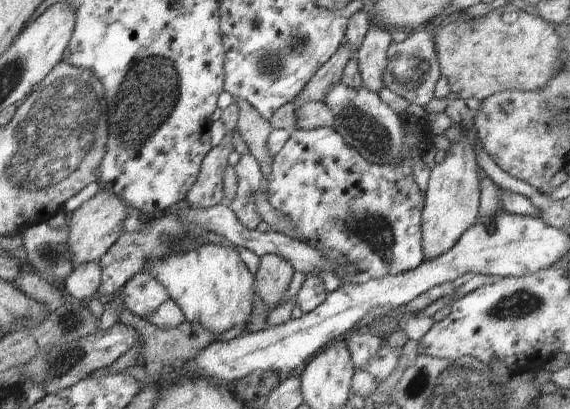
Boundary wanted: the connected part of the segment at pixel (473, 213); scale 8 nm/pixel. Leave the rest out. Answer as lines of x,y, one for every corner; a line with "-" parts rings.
462,127
463,140
451,143
445,160
431,167
428,188
424,197
424,207
421,213
423,260
430,261
444,255
480,218
480,169
476,161
474,145
471,138

